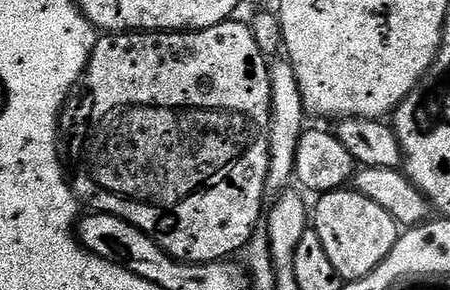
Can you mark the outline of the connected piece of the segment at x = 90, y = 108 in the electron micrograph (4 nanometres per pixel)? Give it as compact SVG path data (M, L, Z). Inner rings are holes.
M228 20L218 22L215 26L210 26L204 30L192 31L124 31L124 32L107 32L102 36L96 37L95 46L91 49L91 59L87 65L87 70L83 73L81 79L81 90L87 95L83 98L83 103L76 108L75 114L70 112L64 113L61 118L61 134L64 139L71 138L71 143L66 143L65 154L71 157L71 162L75 165L75 178L70 179L71 189L75 192L75 197L79 199L84 207L90 208L95 212L112 214L118 218L124 218L129 224L141 228L152 240L160 246L171 258L178 262L221 262L235 256L235 253L242 251L252 238L256 237L257 230L255 225L260 225L261 219L265 214L265 202L263 206L263 194L268 193L267 173L269 172L269 124L271 123L271 68L269 58L262 54L257 42L254 40L253 32L246 21L235 22Z

